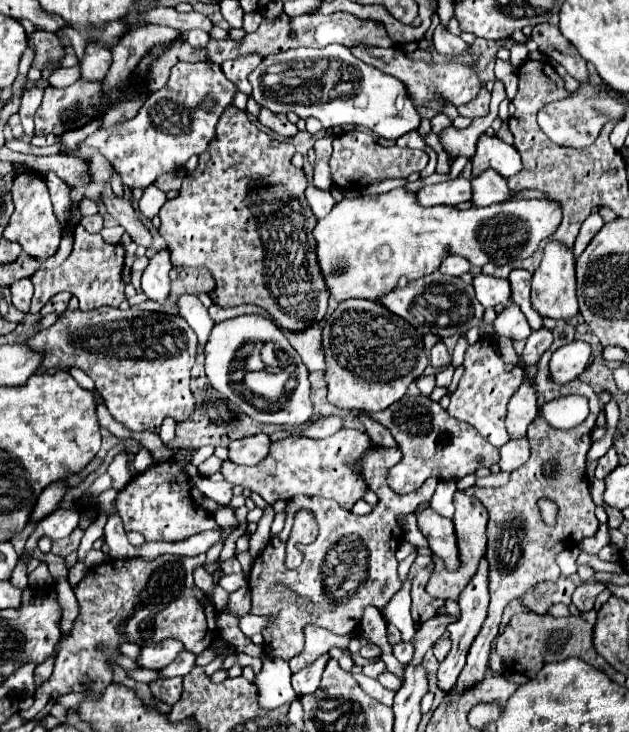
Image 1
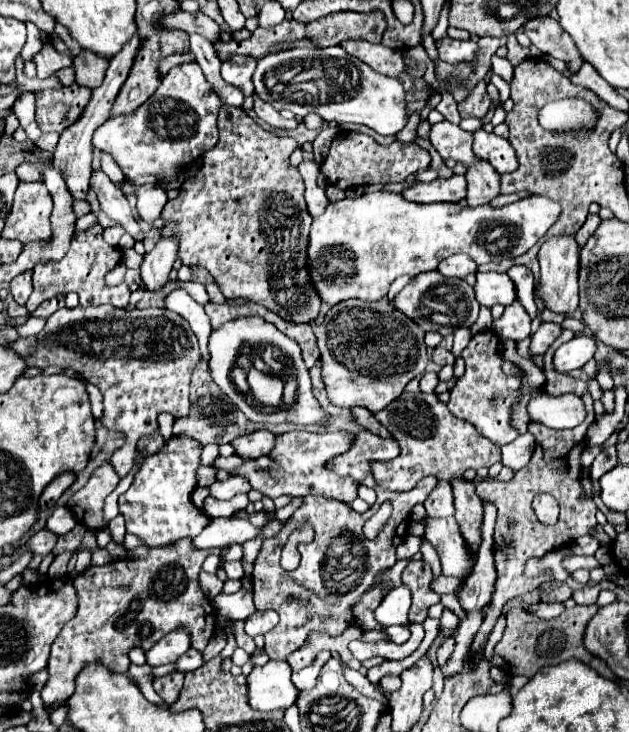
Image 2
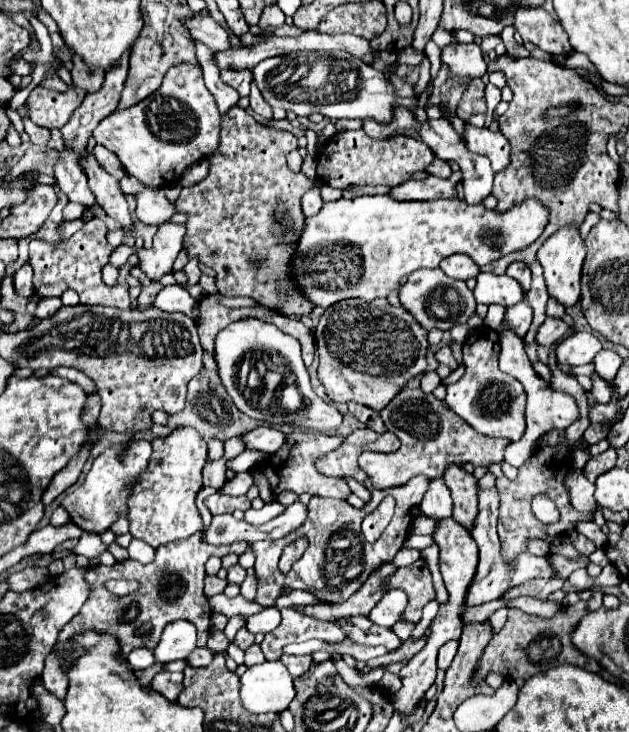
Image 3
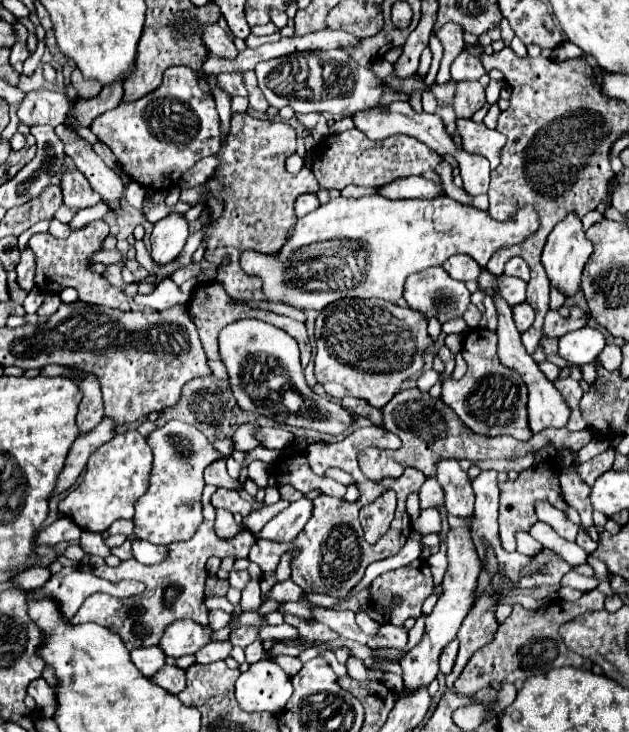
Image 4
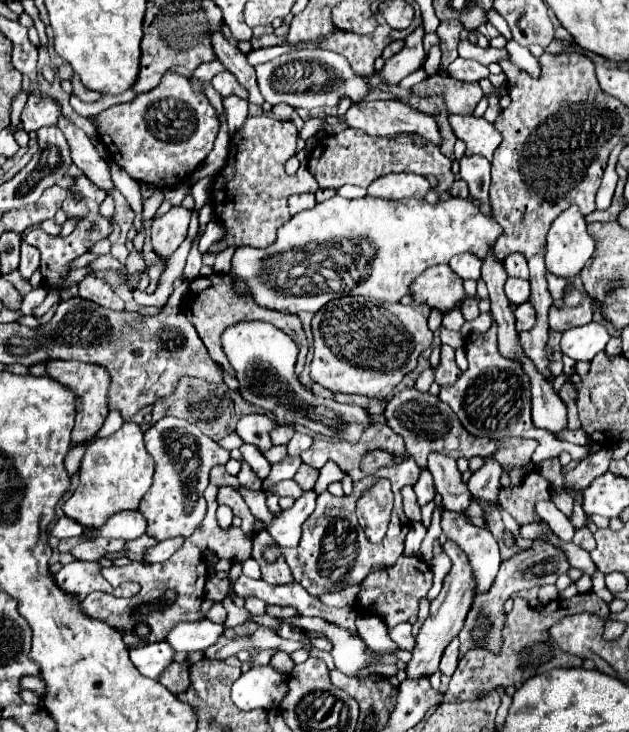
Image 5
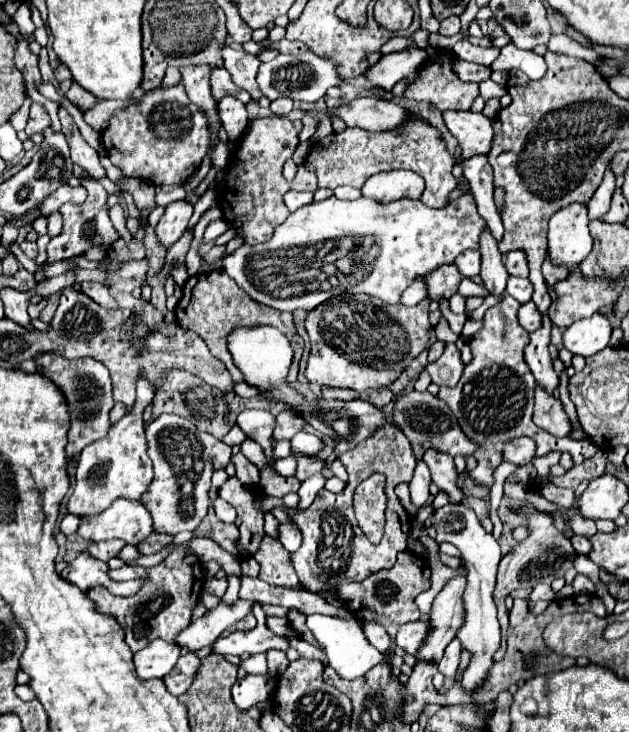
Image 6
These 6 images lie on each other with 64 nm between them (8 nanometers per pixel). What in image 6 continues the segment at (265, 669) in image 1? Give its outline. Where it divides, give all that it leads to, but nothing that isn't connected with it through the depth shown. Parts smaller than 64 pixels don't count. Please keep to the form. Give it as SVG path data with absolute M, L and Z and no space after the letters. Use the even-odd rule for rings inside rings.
M246 676L232 688L232 700L240 710L252 708L256 702L266 702L274 692L274 678L270 676Z

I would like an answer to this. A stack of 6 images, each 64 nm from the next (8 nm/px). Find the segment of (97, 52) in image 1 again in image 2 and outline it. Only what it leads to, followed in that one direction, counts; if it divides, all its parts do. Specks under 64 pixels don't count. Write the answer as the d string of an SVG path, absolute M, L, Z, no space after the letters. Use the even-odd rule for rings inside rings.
M80 52L74 56L74 70L76 70L76 84L82 84L90 90L98 88L104 80L104 72L108 68L108 60L92 52Z

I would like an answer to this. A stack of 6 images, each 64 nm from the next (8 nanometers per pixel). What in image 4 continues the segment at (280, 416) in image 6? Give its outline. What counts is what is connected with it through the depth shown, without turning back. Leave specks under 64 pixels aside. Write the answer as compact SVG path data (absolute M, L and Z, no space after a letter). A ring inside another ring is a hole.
M260 428L256 438L262 442L266 448L286 448L286 444L292 444L292 432L286 428Z

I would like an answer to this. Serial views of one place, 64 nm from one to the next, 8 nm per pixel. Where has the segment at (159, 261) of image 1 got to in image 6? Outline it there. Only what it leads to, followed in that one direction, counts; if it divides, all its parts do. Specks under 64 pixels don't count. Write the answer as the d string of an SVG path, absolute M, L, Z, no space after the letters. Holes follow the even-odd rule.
M178 200L178 202L172 202L166 206L166 212L162 214L162 218L156 226L156 236L162 246L168 248L182 236L182 232L186 230L186 226L190 222L192 210L194 210L194 206L188 200Z

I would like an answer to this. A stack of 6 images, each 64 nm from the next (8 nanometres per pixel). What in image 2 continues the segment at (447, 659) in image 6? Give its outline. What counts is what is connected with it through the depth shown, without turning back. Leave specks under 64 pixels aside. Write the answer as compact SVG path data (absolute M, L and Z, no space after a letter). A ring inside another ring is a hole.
M452 638L444 640L444 642L438 646L438 650L436 650L436 656L438 656L438 666L446 664L446 660L450 658L450 652L452 652L452 650L454 650L454 640L452 640Z

